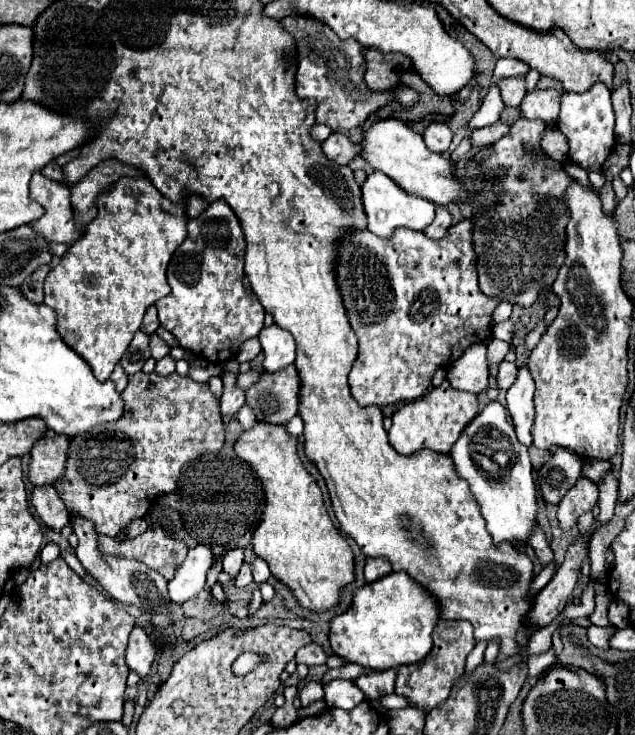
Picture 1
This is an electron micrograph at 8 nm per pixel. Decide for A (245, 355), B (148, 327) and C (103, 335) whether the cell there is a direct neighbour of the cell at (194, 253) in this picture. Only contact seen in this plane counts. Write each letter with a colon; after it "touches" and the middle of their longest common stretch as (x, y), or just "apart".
A: touches (243, 343)
B: touches (157, 315)
C: touches (170, 260)

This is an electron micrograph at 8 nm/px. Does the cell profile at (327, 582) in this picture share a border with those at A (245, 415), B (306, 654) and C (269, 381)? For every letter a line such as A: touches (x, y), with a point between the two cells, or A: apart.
A: touches (249, 428)
B: apart
C: touches (270, 423)

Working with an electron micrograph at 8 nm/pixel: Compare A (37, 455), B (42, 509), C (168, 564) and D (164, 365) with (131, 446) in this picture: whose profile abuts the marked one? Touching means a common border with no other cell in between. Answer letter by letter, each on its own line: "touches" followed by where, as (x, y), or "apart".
A: touches (65, 463)
B: touches (61, 499)
C: touches (107, 535)
D: touches (163, 375)

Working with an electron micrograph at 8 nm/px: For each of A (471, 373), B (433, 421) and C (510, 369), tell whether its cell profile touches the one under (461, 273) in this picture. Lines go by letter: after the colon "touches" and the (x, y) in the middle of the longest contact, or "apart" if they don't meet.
A: touches (464, 352)
B: touches (419, 397)
C: apart

